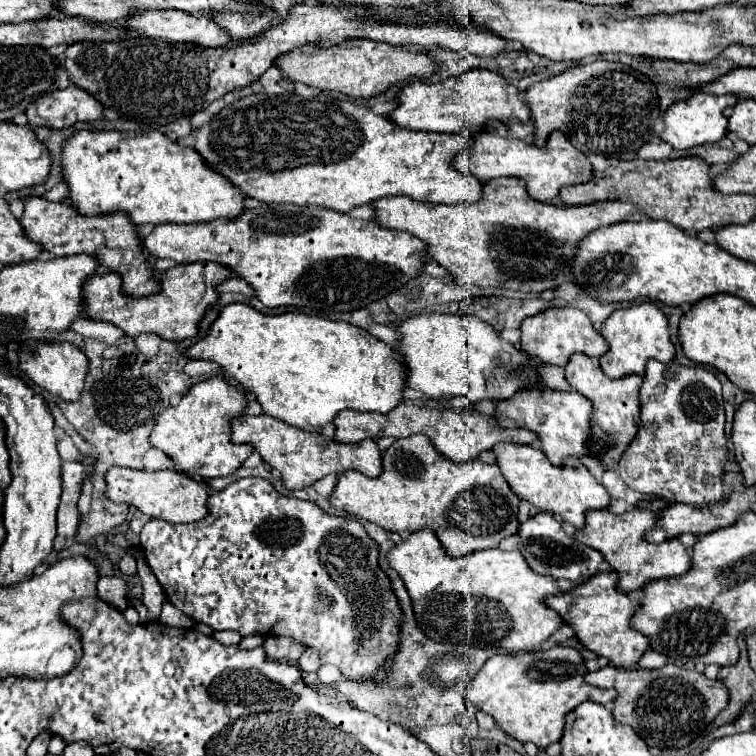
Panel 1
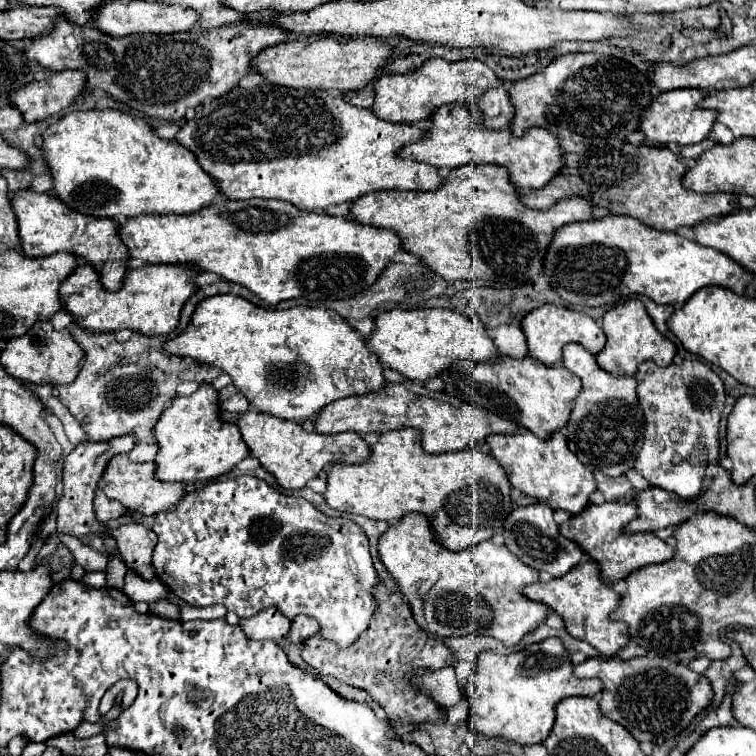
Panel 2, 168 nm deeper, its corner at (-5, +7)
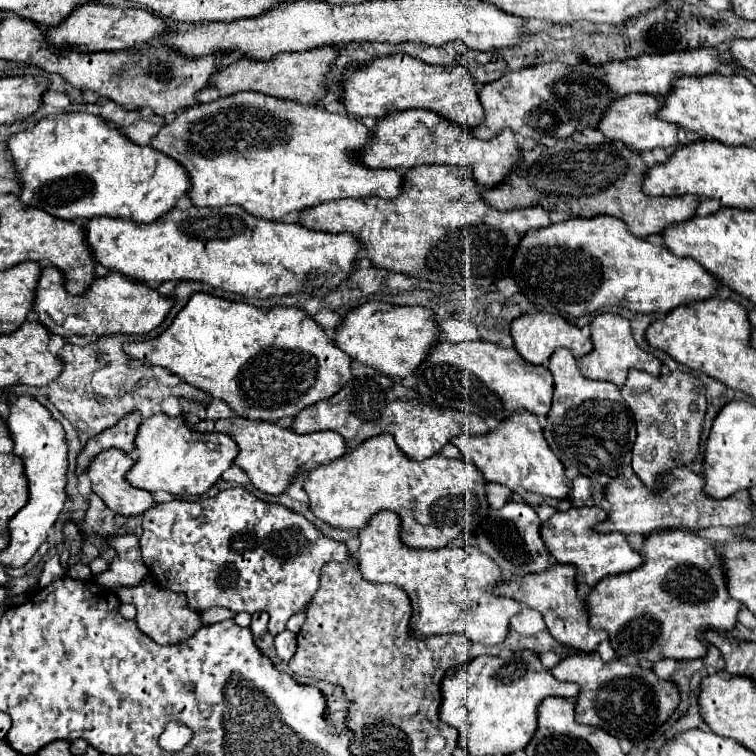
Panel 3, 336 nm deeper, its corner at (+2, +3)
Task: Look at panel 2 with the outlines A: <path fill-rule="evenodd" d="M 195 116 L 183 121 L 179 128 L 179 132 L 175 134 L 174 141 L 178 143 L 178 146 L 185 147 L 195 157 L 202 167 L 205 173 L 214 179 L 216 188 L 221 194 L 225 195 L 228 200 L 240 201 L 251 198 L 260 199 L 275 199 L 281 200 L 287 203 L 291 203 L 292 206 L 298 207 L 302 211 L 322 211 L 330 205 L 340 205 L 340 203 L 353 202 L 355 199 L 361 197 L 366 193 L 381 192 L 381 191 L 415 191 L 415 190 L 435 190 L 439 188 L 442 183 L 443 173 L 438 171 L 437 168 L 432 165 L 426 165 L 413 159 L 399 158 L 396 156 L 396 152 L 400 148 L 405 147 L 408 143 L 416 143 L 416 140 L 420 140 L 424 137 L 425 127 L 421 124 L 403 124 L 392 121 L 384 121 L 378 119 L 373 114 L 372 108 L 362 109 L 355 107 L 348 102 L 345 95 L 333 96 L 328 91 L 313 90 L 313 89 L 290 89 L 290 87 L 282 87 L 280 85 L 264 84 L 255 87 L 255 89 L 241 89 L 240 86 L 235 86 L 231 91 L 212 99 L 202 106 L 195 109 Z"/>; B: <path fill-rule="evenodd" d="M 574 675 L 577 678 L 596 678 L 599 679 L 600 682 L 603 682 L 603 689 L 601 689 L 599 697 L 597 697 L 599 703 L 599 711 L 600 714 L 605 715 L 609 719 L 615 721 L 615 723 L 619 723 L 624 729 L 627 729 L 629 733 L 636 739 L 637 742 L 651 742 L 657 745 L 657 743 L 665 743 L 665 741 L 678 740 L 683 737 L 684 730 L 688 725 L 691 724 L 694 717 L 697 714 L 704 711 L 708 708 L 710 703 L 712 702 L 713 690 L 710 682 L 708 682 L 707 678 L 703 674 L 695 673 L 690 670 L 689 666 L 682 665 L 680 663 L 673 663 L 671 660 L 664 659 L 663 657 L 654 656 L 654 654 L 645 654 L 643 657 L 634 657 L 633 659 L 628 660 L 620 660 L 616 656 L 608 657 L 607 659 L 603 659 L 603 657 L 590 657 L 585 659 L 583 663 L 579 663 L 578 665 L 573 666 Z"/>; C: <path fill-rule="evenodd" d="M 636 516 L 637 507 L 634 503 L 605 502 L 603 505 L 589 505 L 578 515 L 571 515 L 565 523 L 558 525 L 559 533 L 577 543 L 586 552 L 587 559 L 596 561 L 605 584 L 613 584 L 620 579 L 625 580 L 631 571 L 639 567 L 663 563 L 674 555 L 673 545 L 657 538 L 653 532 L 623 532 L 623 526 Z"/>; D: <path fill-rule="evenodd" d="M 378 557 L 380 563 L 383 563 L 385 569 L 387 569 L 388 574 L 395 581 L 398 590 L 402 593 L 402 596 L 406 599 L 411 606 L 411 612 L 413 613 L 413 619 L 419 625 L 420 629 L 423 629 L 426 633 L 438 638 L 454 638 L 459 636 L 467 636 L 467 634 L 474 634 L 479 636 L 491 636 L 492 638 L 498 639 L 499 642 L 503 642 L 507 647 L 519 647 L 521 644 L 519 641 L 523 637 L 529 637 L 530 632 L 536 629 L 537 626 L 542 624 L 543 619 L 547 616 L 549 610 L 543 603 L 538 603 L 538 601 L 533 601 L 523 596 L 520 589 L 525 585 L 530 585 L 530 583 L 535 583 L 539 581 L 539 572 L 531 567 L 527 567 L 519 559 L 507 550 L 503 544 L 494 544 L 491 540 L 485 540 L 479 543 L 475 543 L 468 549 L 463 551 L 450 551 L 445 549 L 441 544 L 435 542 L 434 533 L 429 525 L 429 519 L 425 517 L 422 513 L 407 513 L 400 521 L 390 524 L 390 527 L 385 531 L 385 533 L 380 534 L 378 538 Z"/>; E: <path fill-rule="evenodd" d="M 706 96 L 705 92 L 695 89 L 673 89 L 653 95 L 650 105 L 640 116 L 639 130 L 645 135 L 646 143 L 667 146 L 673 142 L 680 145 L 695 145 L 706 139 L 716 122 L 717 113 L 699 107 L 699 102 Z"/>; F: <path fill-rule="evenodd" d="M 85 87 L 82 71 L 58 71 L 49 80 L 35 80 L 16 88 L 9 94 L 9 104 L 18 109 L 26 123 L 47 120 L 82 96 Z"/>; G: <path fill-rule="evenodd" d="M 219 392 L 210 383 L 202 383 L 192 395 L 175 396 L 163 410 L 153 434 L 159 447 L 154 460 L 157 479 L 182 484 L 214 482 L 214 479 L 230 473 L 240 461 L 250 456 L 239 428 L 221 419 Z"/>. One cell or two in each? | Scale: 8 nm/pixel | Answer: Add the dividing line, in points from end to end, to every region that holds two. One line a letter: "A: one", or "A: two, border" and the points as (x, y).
A: one
B: one
C: one
D: one
E: one
F: one
G: one

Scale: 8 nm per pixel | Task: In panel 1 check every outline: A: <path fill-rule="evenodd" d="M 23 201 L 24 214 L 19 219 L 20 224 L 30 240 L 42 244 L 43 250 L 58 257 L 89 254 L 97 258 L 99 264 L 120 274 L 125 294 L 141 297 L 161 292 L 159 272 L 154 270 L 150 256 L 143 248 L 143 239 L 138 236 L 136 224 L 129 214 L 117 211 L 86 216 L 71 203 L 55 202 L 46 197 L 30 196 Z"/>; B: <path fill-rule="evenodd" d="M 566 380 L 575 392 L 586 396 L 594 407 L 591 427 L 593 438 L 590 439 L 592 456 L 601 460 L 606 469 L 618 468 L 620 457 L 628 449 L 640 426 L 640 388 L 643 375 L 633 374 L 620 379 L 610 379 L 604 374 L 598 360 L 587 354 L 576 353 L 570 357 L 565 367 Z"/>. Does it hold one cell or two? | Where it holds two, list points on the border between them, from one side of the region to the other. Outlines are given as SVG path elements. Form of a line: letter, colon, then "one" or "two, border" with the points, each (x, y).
A: one
B: one

